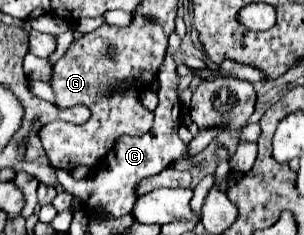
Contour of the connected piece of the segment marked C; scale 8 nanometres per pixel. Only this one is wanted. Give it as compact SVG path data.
M166 54L164 62L160 66L158 82L160 82L160 88L158 88L160 104L154 112L156 114L154 126L144 136L122 136L120 140L116 140L115 146L104 156L104 160L98 164L94 174L84 178L82 182L74 182L74 178L66 170L52 166L58 182L64 186L64 190L74 194L74 196L80 196L80 202L84 204L86 210L90 208L92 212L104 212L110 216L128 214L132 210L132 204L136 204L138 184L144 178L162 172L164 168L168 168L174 160L178 160L184 154L186 146L178 138L178 128L180 128L178 84L180 84L180 76L176 72L176 64L174 64L170 54Z

